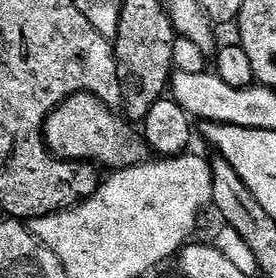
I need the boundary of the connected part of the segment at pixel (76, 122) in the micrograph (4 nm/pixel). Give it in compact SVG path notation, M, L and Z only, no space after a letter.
M87 92L70 96L46 120L46 146L60 160L85 162L103 169L106 167L106 170L135 168L137 164L147 163L152 156L149 144L140 135L139 129L138 132L134 129L137 127L133 123L125 119L122 121L118 114Z

